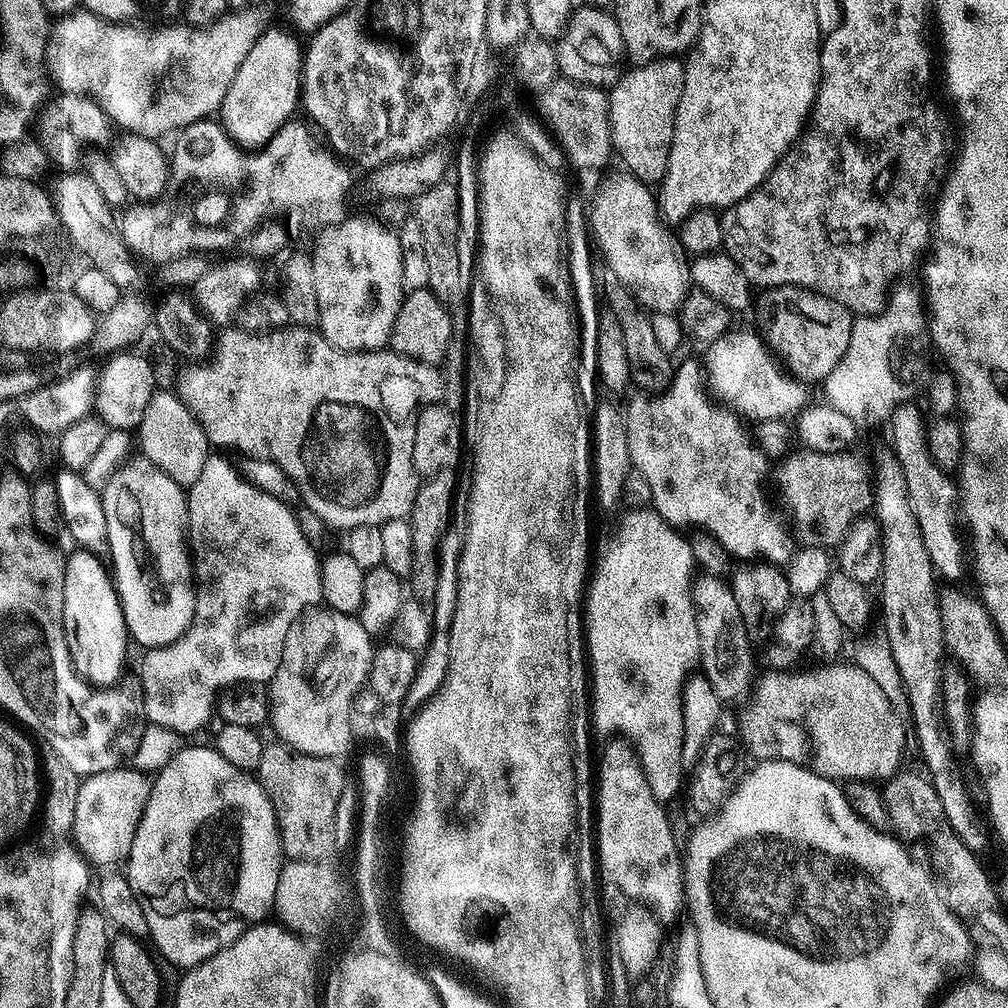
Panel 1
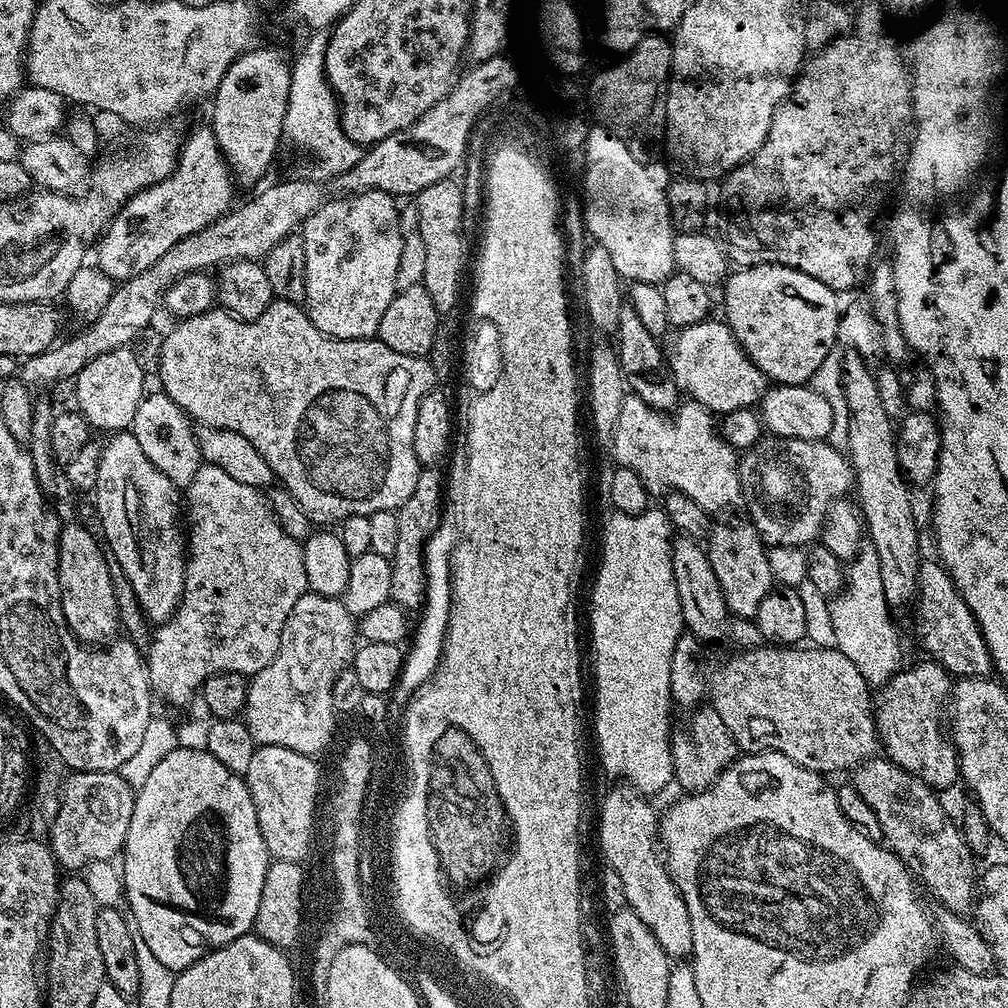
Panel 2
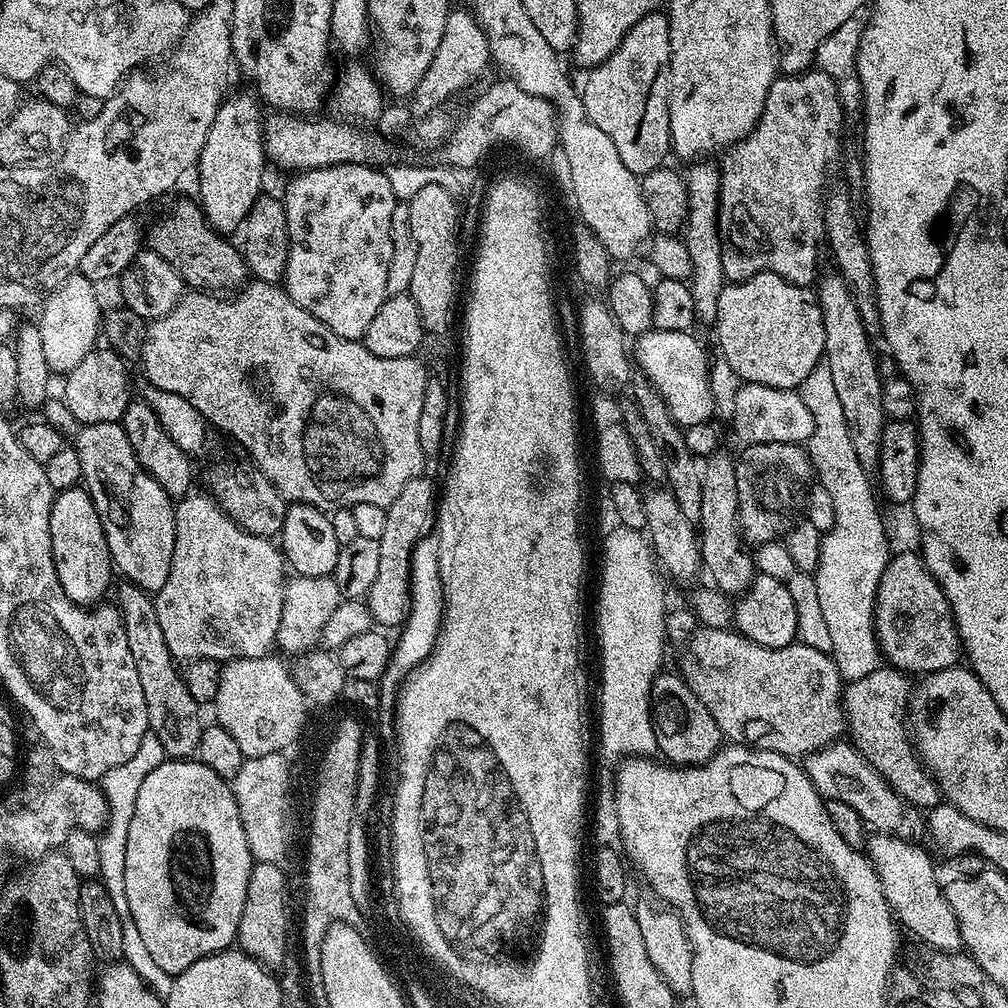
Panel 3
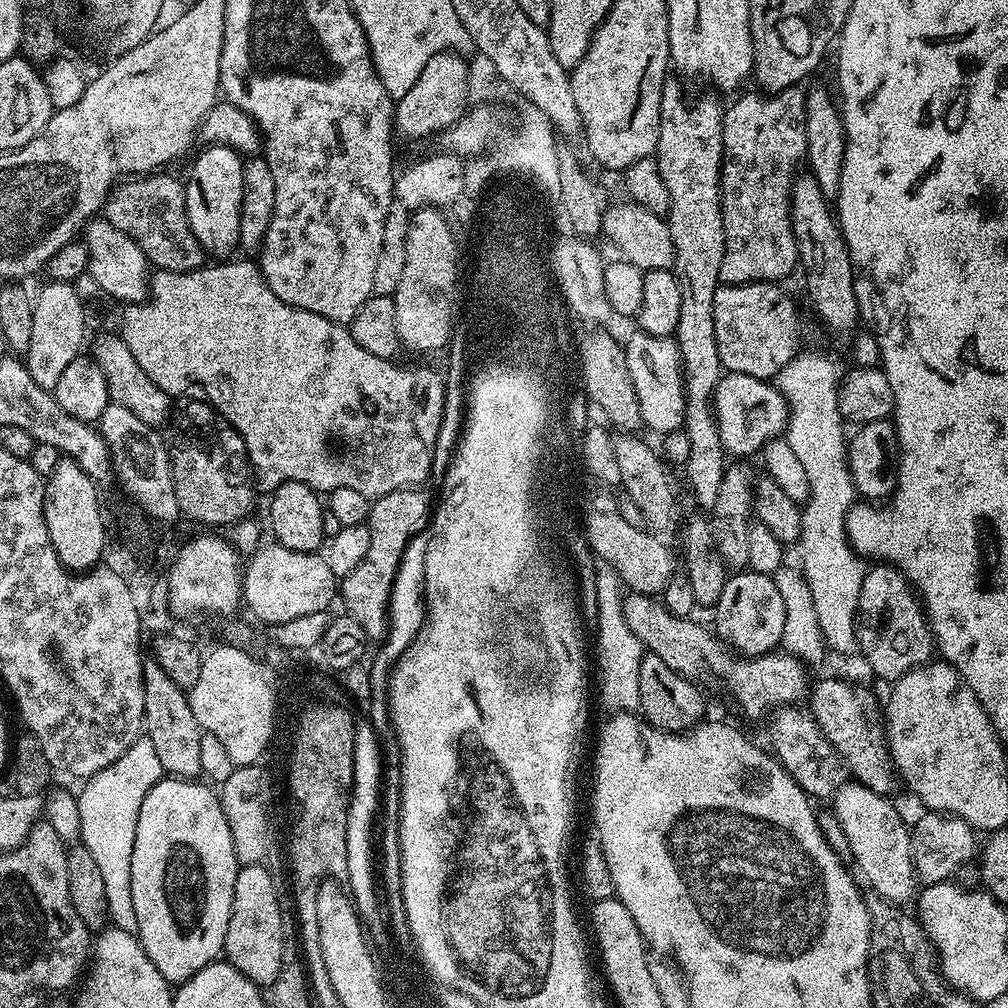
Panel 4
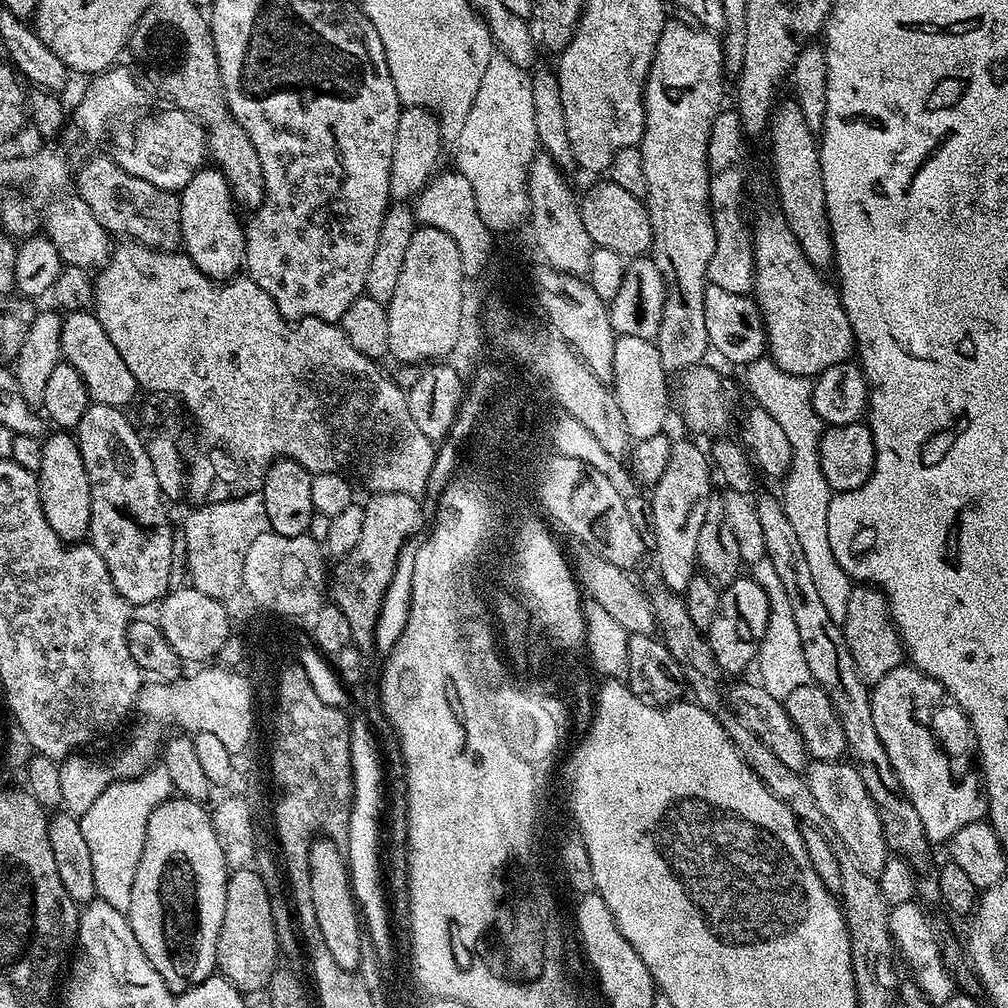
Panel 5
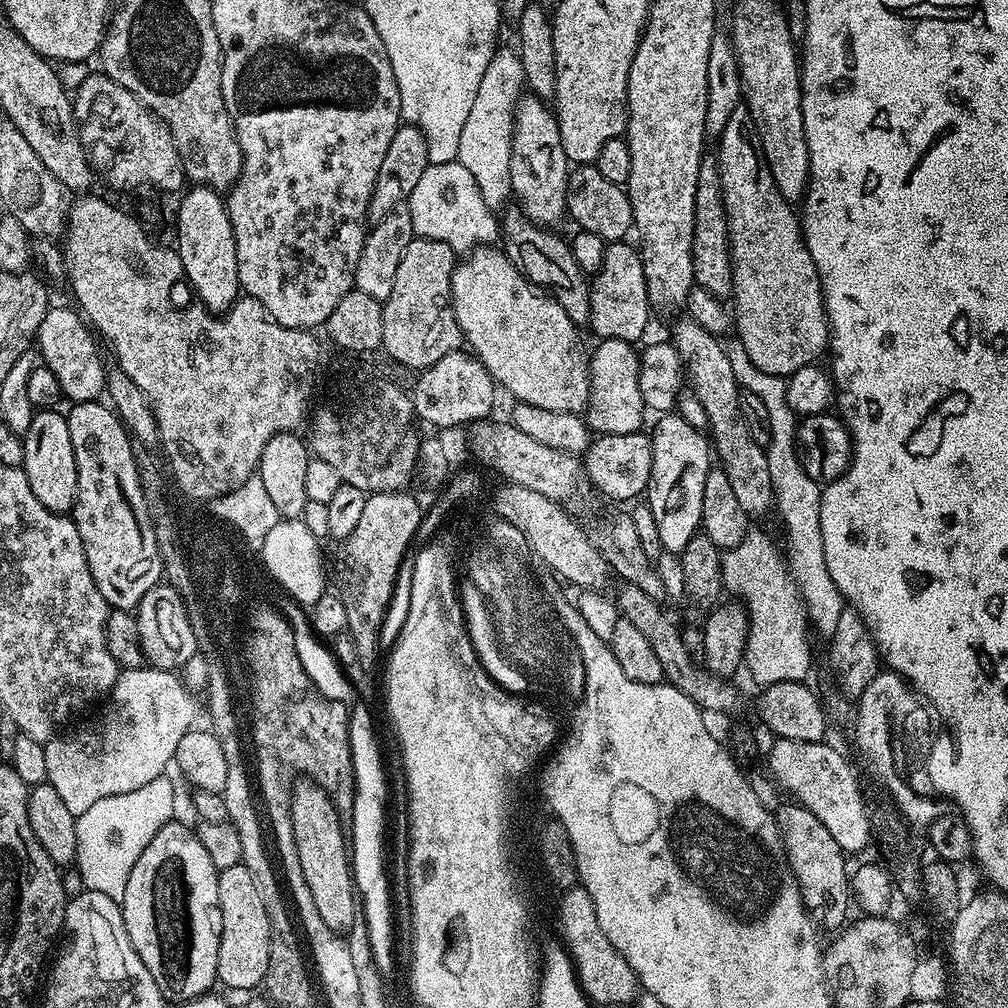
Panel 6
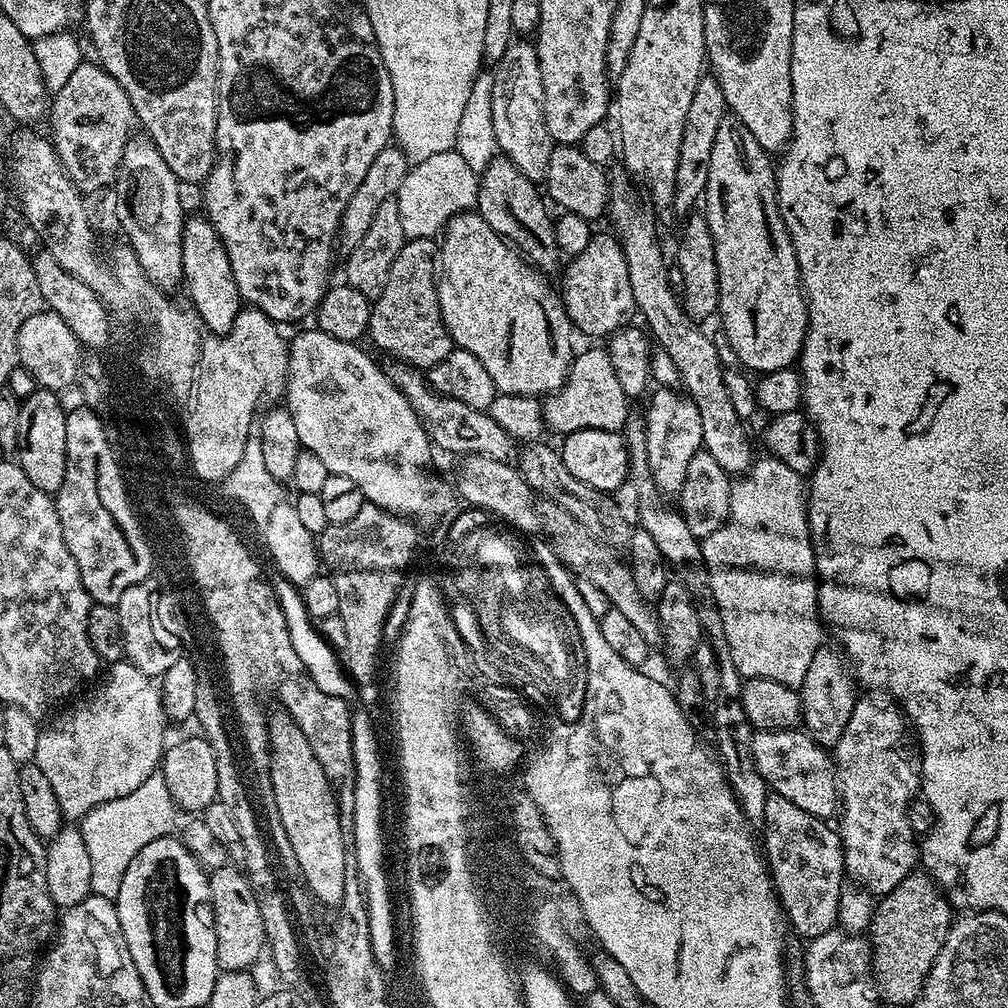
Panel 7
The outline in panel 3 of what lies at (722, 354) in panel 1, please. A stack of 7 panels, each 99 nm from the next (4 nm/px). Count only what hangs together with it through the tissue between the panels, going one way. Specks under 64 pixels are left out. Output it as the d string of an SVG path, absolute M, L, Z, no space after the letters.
M653 330L643 332L634 340L634 360L639 371L656 387L674 422L678 422L683 429L707 424L713 419L708 352L692 335L691 331Z

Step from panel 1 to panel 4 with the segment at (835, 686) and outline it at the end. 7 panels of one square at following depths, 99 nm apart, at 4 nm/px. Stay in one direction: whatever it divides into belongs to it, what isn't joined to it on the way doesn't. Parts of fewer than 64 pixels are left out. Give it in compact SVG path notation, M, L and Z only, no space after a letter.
M638 592L624 596L624 617L630 634L644 644L651 655L662 658L674 674L693 682L707 676L728 688L734 703L748 720L763 721L773 710L795 705L810 688L809 669L797 658L783 650L773 650L766 656L741 656L732 651L711 627L703 628L695 618L675 616L655 595Z

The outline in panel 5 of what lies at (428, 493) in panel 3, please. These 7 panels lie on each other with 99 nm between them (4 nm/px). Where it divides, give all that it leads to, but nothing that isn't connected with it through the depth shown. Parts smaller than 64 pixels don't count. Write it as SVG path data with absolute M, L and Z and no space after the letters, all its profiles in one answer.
M377 492L367 497L368 504L363 505L365 524L362 526L362 538L358 538L358 546L350 550L350 554L339 557L340 564L330 576L331 603L346 614L350 622L352 644L363 654L374 649L374 630L378 622L378 610L382 610L382 598L386 598L386 590L398 565L398 554L404 543L414 534L421 531L420 503L417 497L410 494L394 494L393 492Z

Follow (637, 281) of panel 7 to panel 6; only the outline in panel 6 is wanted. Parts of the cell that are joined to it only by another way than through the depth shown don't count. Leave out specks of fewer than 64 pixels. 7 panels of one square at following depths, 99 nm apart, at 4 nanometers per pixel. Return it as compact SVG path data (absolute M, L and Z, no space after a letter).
M683 319L673 326L670 343L675 346L680 361L684 363L687 383L692 383L691 395L702 404L706 412L706 432L710 437L715 459L720 459L719 467L726 474L726 478L730 478L730 486L738 497L738 506L742 506L749 518L764 516L768 511L771 513L776 503L776 488L770 478L768 453L756 441L754 434L750 434L746 418L742 418L742 389L734 378L730 358L726 358L724 344L692 319Z

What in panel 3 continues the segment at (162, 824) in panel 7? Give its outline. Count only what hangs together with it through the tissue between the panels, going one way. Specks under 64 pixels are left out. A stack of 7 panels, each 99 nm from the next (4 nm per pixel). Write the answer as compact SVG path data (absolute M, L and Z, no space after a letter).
M149 730L142 738L137 752L128 761L122 762L122 766L114 766L114 770L106 770L106 774L98 781L108 803L108 822L98 836L100 866L98 879L104 884L110 901L114 902L118 918L121 919L123 959L161 998L166 998L170 994L173 973L162 970L162 966L158 966L158 962L150 955L150 949L146 946L130 914L130 902L126 902L126 834L130 830L130 818L134 818L134 802L138 802L138 789L141 788L142 781L146 779L146 774L150 774L150 770L164 763L165 759L162 742L158 742L156 735Z

